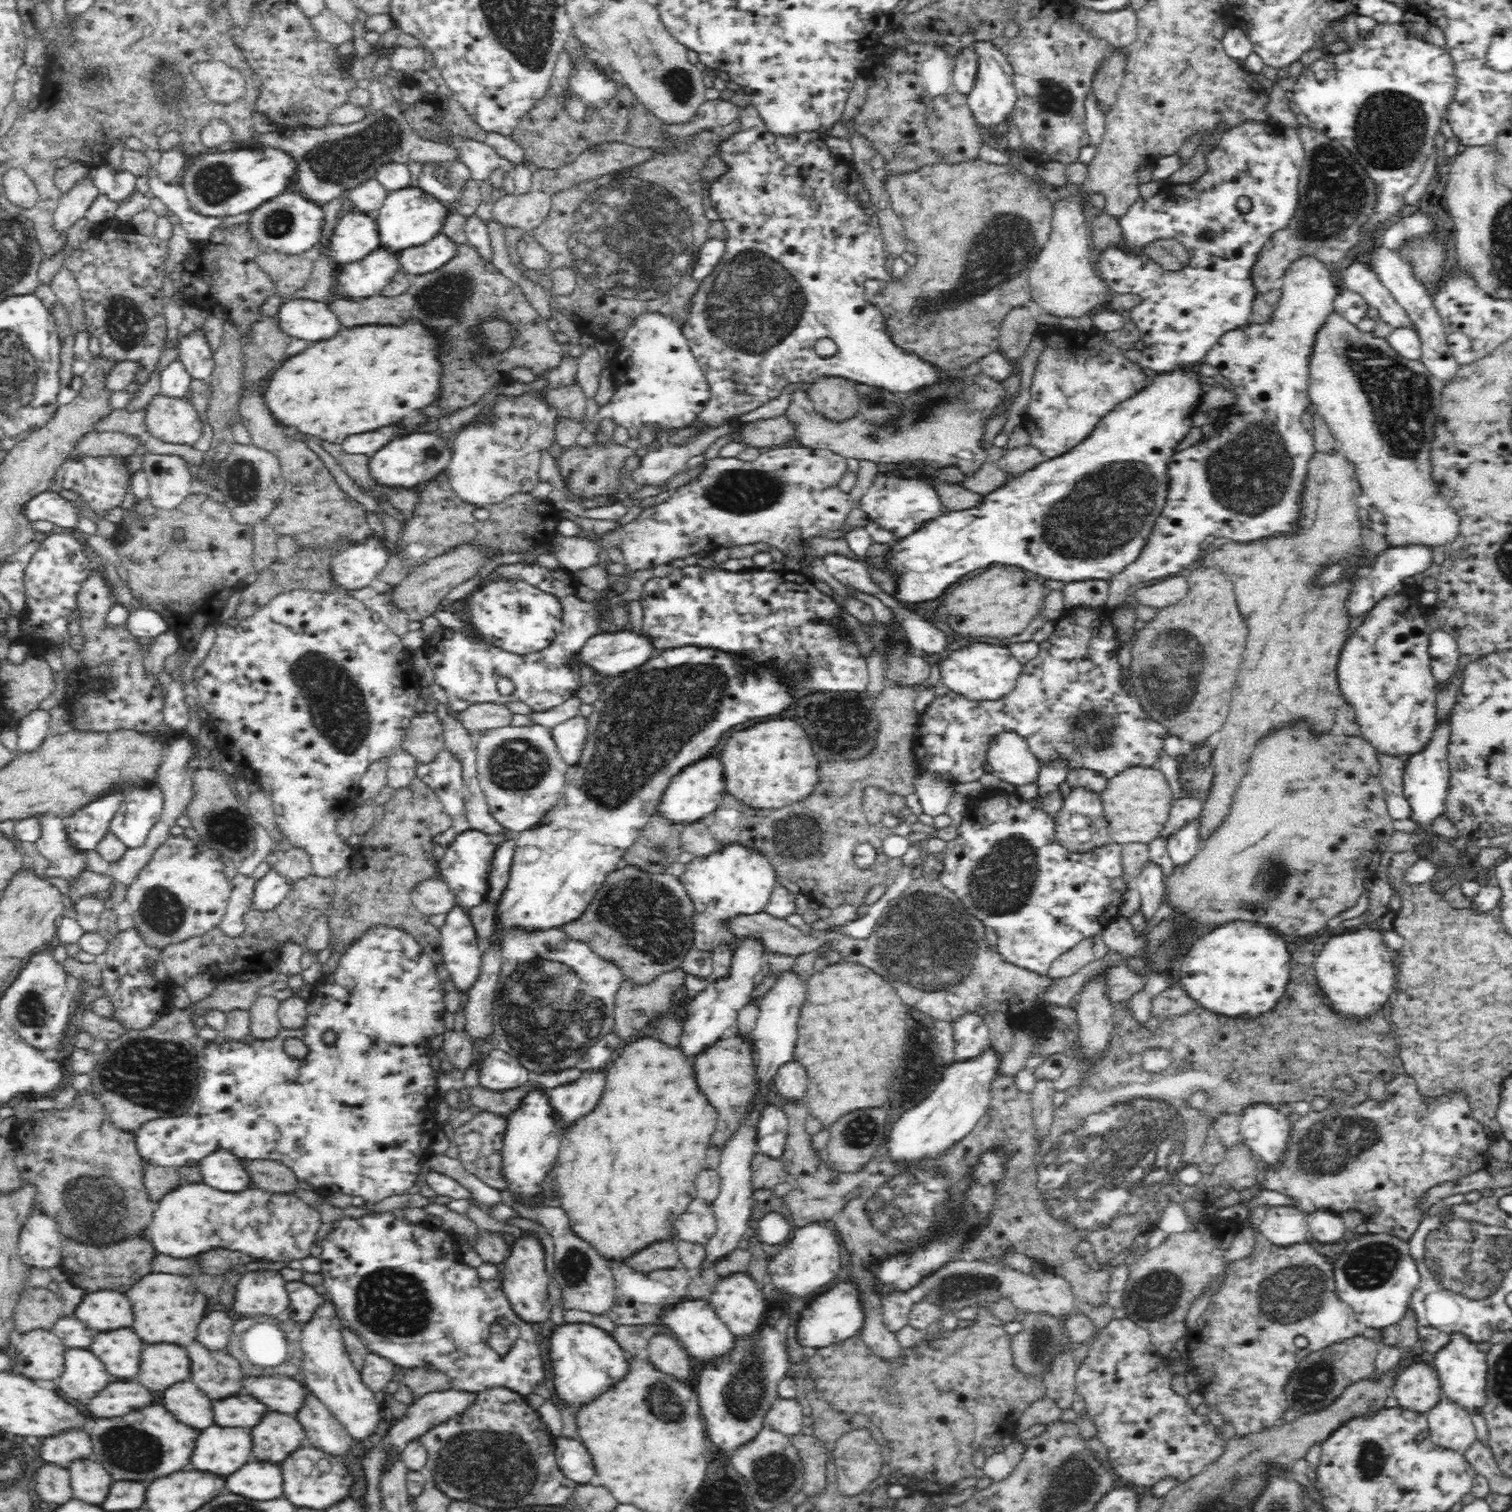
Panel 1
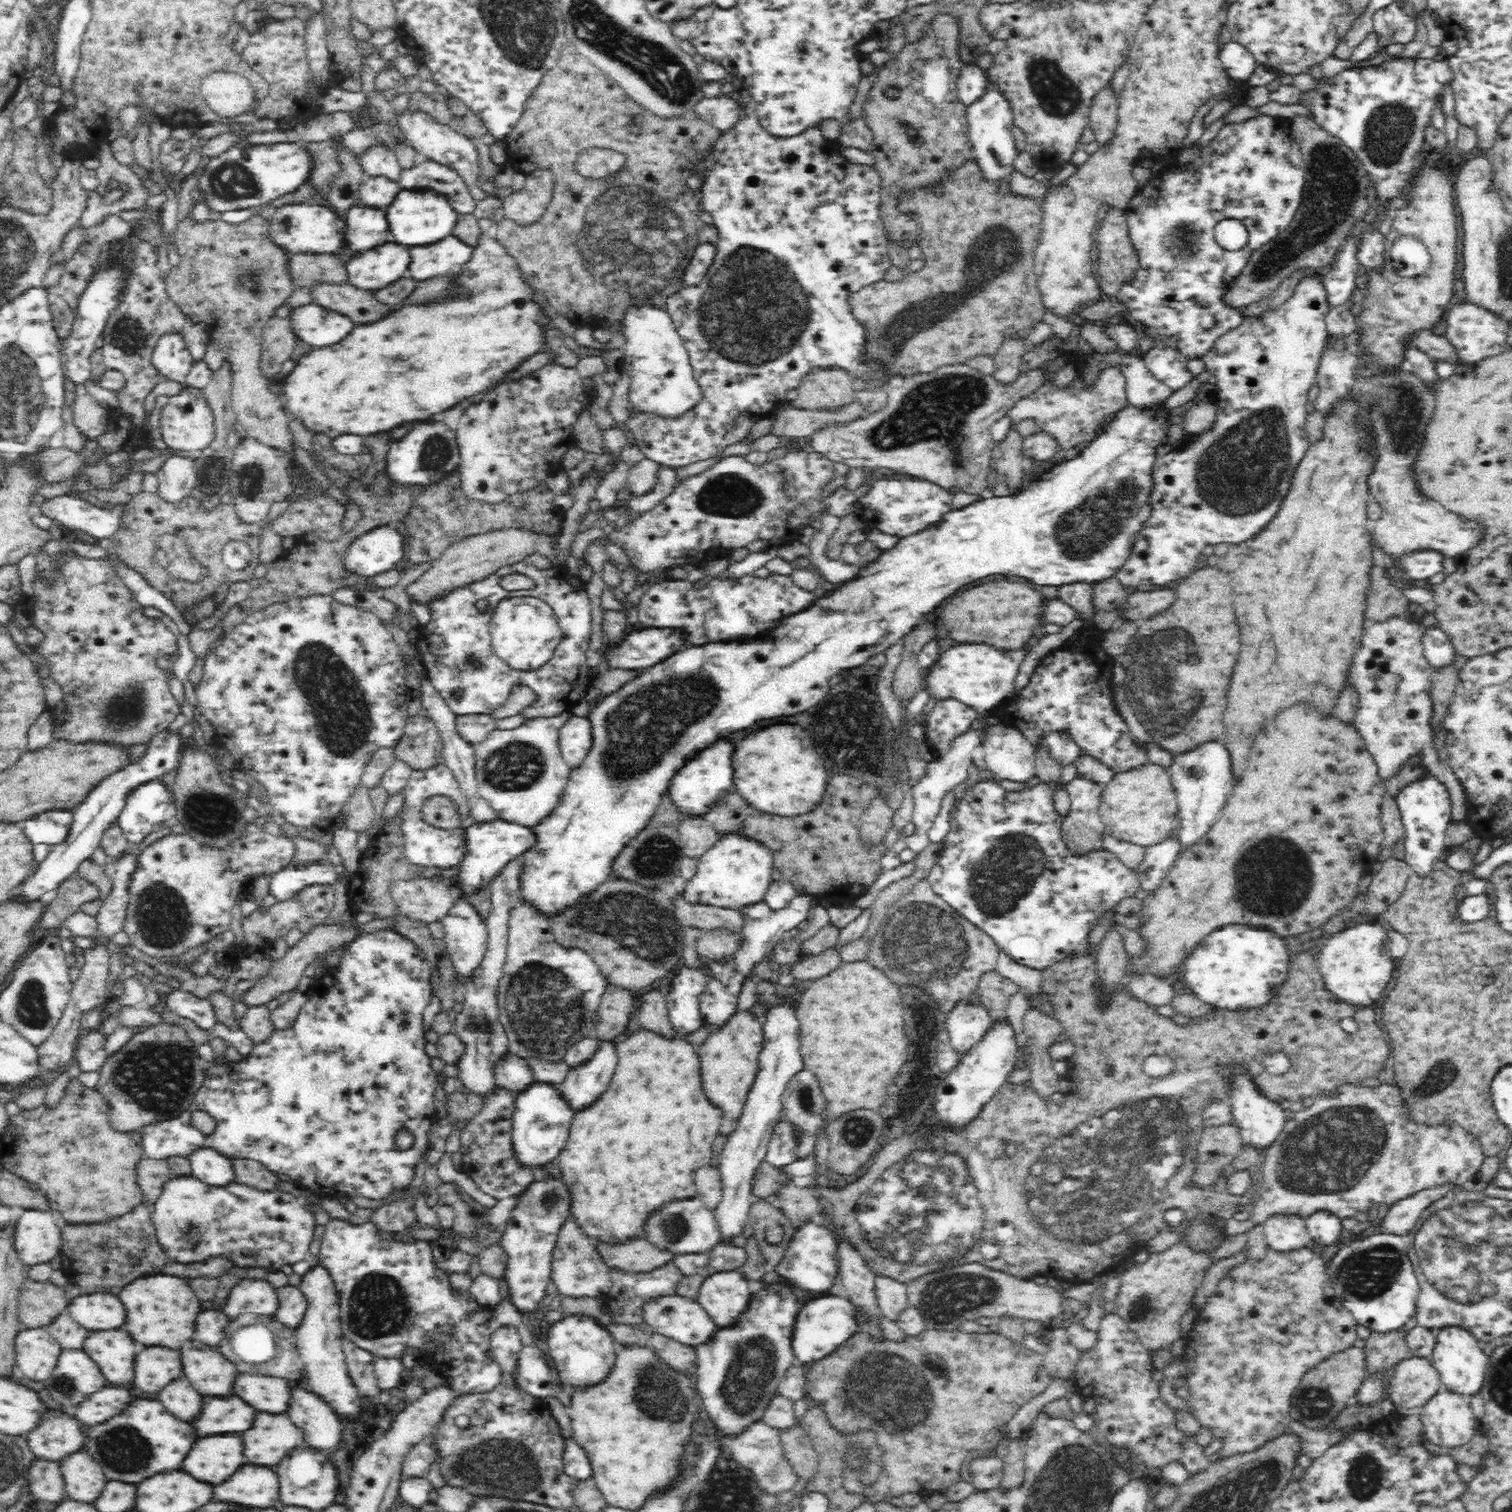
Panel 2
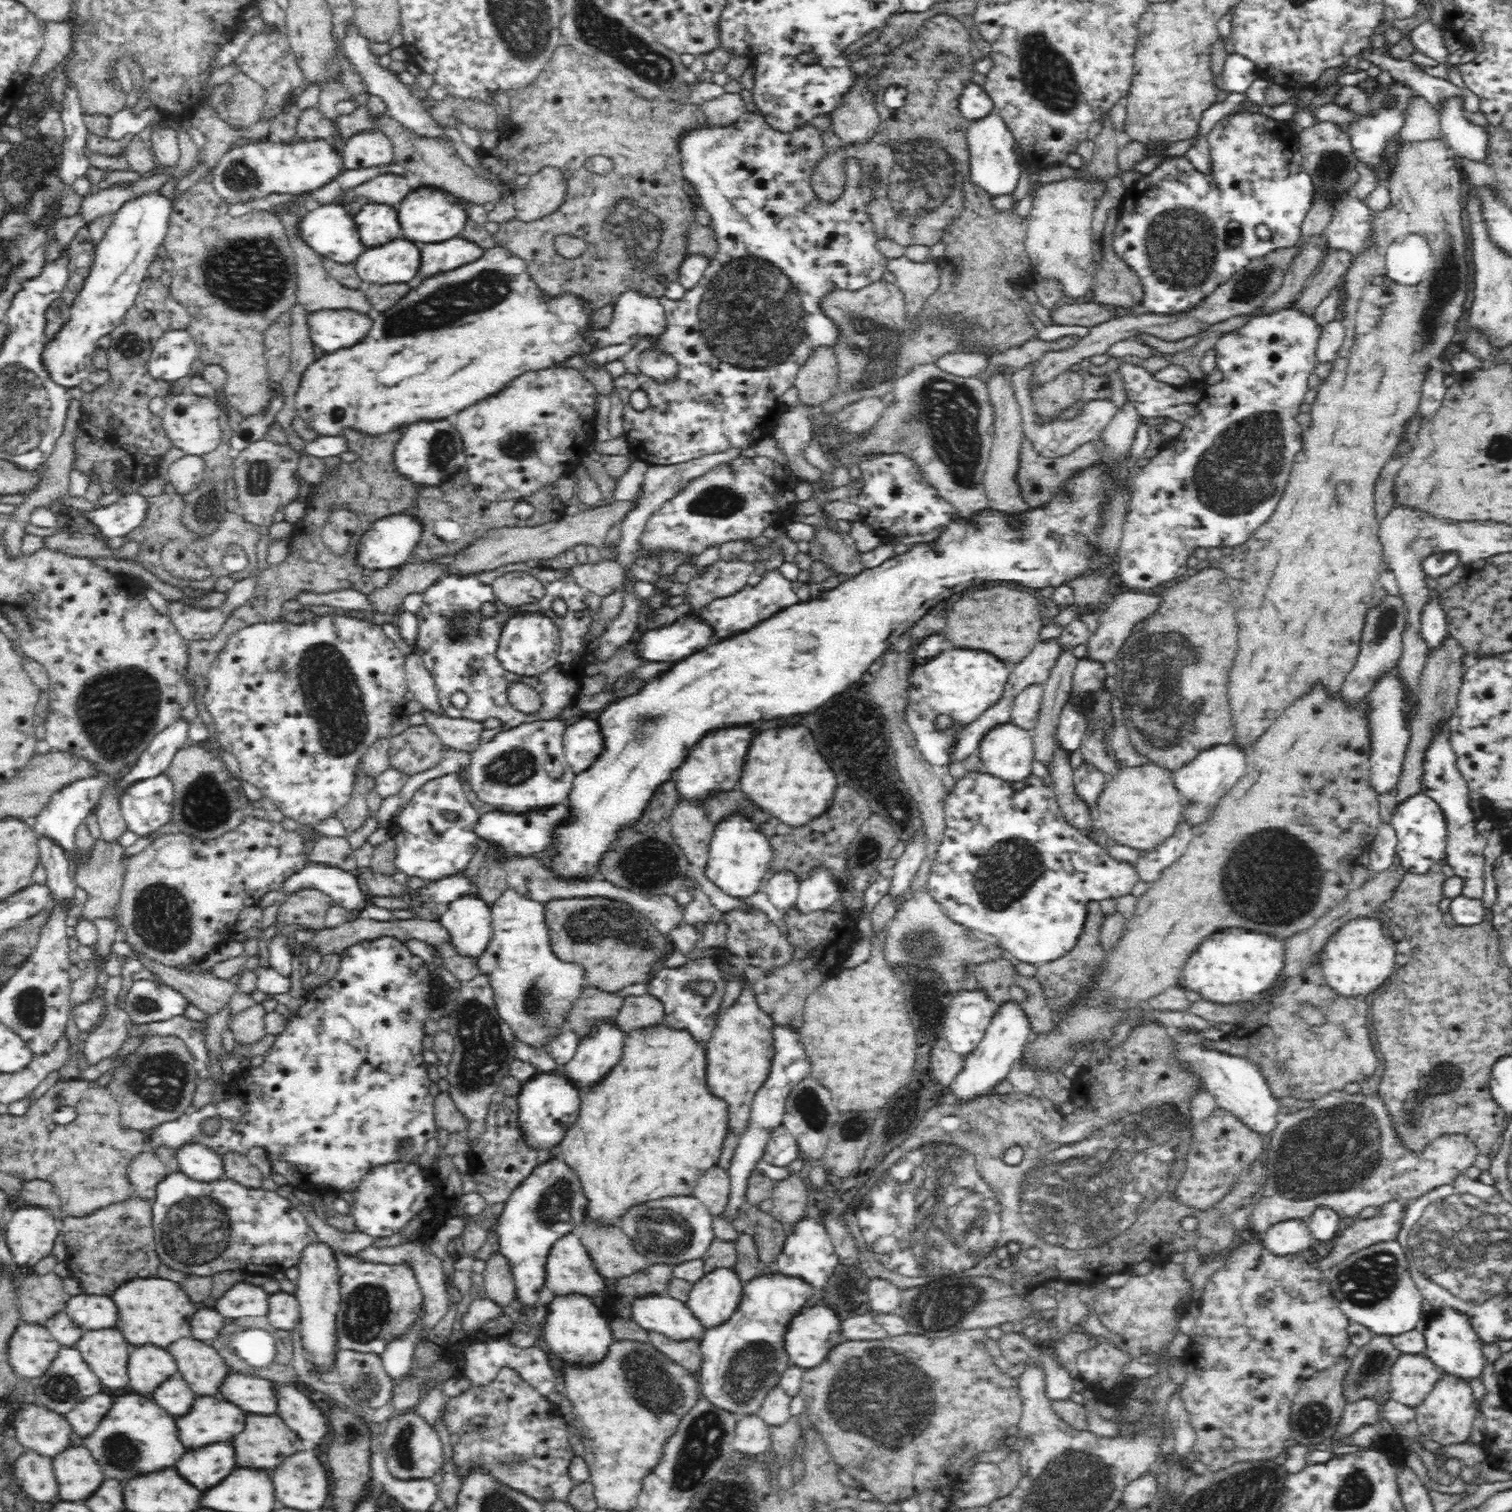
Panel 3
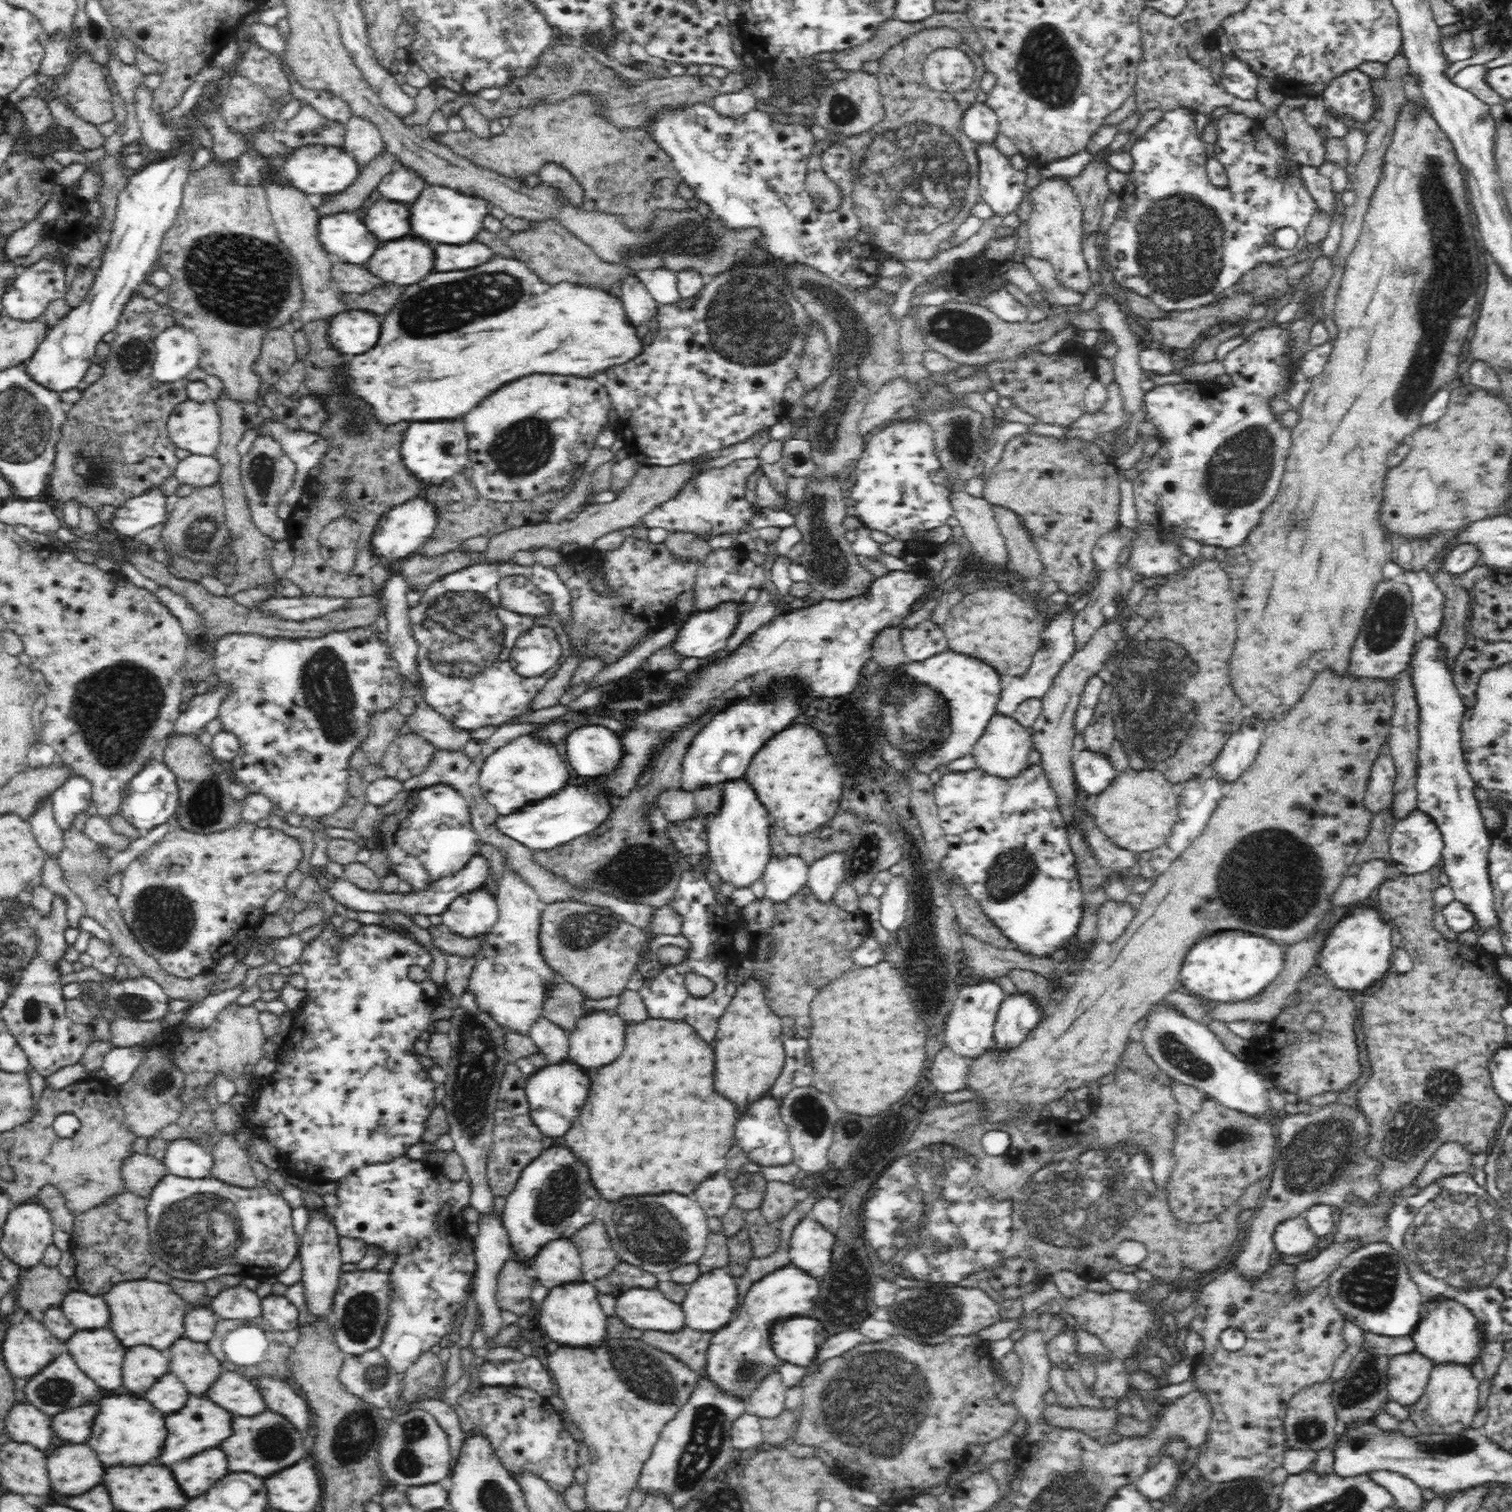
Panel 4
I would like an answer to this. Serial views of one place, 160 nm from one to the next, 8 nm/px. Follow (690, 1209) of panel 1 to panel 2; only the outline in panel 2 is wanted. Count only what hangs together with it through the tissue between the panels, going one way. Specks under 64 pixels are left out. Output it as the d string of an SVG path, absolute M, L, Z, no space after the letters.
M697 1197L684 1200L674 1200L672 1204L664 1206L662 1210L654 1212L654 1216L648 1222L648 1234L646 1238L660 1248L670 1252L682 1254L709 1252L720 1240L720 1229L714 1220L714 1215Z

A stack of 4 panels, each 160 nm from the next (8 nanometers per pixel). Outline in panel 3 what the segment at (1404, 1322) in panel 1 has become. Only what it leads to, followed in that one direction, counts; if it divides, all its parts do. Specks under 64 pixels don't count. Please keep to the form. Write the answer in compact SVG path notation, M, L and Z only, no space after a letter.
M1372 1335L1370 1342L1359 1348L1345 1378L1347 1400L1375 1396L1384 1401L1389 1392L1392 1365L1405 1354L1392 1343L1392 1336Z

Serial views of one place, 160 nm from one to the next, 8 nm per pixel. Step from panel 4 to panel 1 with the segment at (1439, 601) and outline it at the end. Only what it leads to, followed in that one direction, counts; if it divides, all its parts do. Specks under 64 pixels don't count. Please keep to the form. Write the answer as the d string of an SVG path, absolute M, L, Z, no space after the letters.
M1439 628L1431 634L1429 653L1430 670L1436 686L1451 682L1461 655L1455 638Z

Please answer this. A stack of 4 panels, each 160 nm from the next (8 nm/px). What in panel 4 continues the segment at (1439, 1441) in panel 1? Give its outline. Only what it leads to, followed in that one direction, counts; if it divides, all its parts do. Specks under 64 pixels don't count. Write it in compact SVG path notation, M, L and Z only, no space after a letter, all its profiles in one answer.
M1456 1364L1435 1365L1422 1398L1410 1406L1410 1419L1426 1435L1453 1435L1471 1429L1478 1408L1478 1385L1468 1367Z

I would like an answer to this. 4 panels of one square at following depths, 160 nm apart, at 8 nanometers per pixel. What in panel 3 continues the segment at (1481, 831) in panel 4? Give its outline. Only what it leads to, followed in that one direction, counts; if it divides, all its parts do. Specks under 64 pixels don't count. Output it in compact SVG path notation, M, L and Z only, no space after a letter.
M1444 731L1436 737L1428 747L1425 756L1425 773L1421 782L1421 790L1440 803L1446 821L1448 821L1448 837L1445 850L1445 862L1454 868L1454 873L1466 877L1462 895L1468 898L1481 899L1484 892L1483 869L1485 865L1484 848L1490 846L1489 839L1483 838L1475 830L1476 819L1469 807L1469 788L1466 781L1456 769L1455 754L1448 743L1448 732Z

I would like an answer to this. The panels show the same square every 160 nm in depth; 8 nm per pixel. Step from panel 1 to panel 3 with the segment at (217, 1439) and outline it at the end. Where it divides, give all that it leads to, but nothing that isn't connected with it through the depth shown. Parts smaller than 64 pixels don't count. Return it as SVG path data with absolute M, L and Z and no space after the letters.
M212 1442L182 1456L176 1470L198 1488L220 1484L236 1468L236 1450L230 1442Z

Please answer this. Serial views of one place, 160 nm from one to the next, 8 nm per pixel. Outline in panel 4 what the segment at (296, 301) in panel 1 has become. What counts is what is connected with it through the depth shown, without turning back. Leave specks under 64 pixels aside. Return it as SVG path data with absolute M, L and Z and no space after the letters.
M352 308L328 319L325 338L328 345L344 356L362 354L378 340L380 315Z

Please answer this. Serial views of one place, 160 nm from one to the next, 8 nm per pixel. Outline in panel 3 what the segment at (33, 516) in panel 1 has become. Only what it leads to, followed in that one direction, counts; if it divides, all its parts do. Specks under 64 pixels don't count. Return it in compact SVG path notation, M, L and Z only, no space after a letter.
M138 492L126 493L118 502L109 506L98 506L92 510L80 510L80 514L96 526L98 537L106 541L109 538L118 538L128 534L134 526L140 524L144 518L146 501Z

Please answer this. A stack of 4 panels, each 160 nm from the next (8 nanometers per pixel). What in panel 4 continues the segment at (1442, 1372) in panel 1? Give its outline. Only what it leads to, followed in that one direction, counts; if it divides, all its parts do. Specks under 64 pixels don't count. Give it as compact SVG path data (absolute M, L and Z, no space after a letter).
M1436 1300L1424 1303L1421 1322L1411 1334L1416 1342L1417 1353L1435 1364L1456 1364L1470 1368L1481 1354L1477 1319L1462 1304L1452 1300Z

